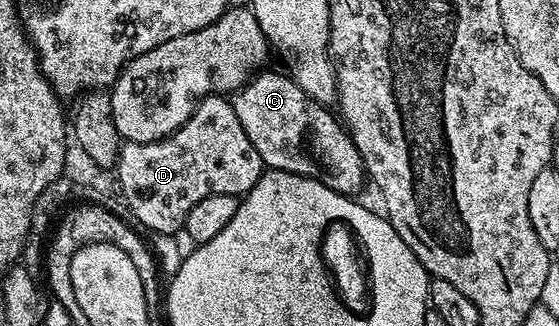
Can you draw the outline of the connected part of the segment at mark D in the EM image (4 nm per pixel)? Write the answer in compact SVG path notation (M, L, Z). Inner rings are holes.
M211 92L195 105L186 123L167 138L162 138L158 142L123 141L118 152L116 173L125 198L125 209L128 208L134 213L133 221L139 227L147 226L154 234L174 234L185 227L188 212L192 212L192 207L200 204L204 196L244 196L258 183L264 173L264 167L260 152L252 148L252 140L248 140L244 127L236 117L233 101L229 97Z

